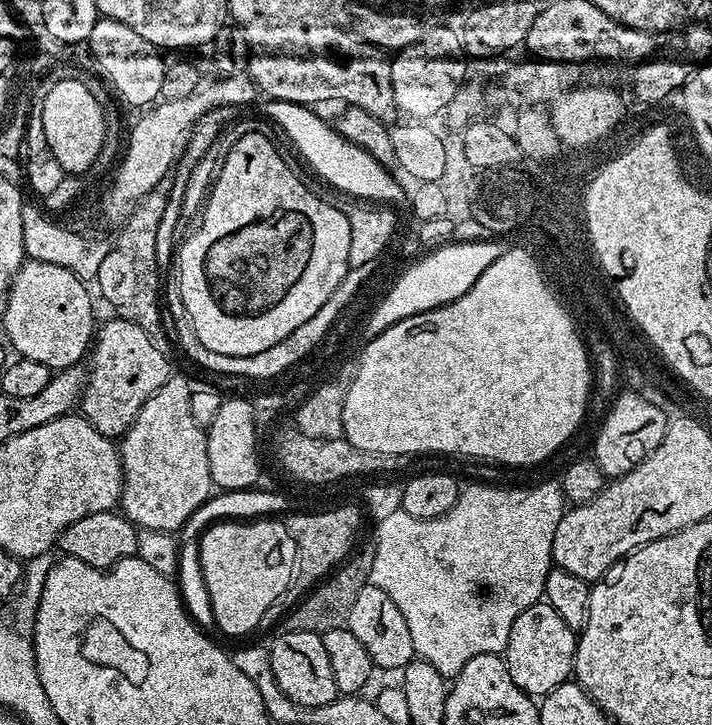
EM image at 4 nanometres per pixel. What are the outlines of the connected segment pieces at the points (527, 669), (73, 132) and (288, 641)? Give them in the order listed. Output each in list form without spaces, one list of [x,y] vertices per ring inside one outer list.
[[[541,602],[522,610],[522,614],[514,618],[514,626],[510,626],[510,638],[502,653],[514,686],[530,697],[542,698],[550,694],[550,690],[569,683],[576,661],[577,639],[577,633],[562,622],[554,606]]]
[[[63,80],[46,94],[42,102],[42,130],[46,130],[46,142],[50,142],[50,150],[54,150],[54,158],[58,158],[65,173],[83,174],[99,161],[103,150],[103,110],[82,81]]]
[[[281,632],[281,636],[274,637],[272,644],[267,645],[270,670],[274,670],[274,682],[278,682],[278,690],[282,690],[282,694],[286,694],[286,698],[290,698],[299,708],[321,708],[337,699],[334,670],[330,670],[330,658],[322,646],[321,633]]]

